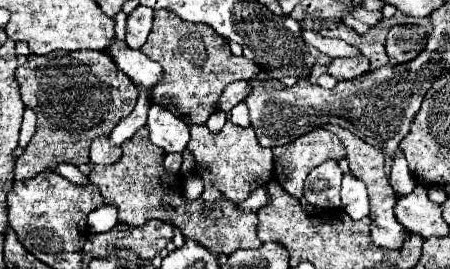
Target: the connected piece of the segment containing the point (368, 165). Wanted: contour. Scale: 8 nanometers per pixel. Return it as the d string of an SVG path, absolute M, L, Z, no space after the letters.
M325 124L323 128L327 128L329 132L333 132L335 136L341 138L345 150L347 150L347 162L349 162L349 168L351 172L363 180L367 184L367 192L369 192L369 202L371 202L371 240L373 244L377 246L383 246L383 248L397 248L403 244L405 240L405 232L403 226L399 226L395 214L393 214L393 208L395 208L395 190L391 188L389 184L389 178L385 176L383 172L383 152L375 146L369 146L367 142L363 142L361 138L357 138L355 134L351 134L347 128L341 128L341 126L335 126L335 124Z

